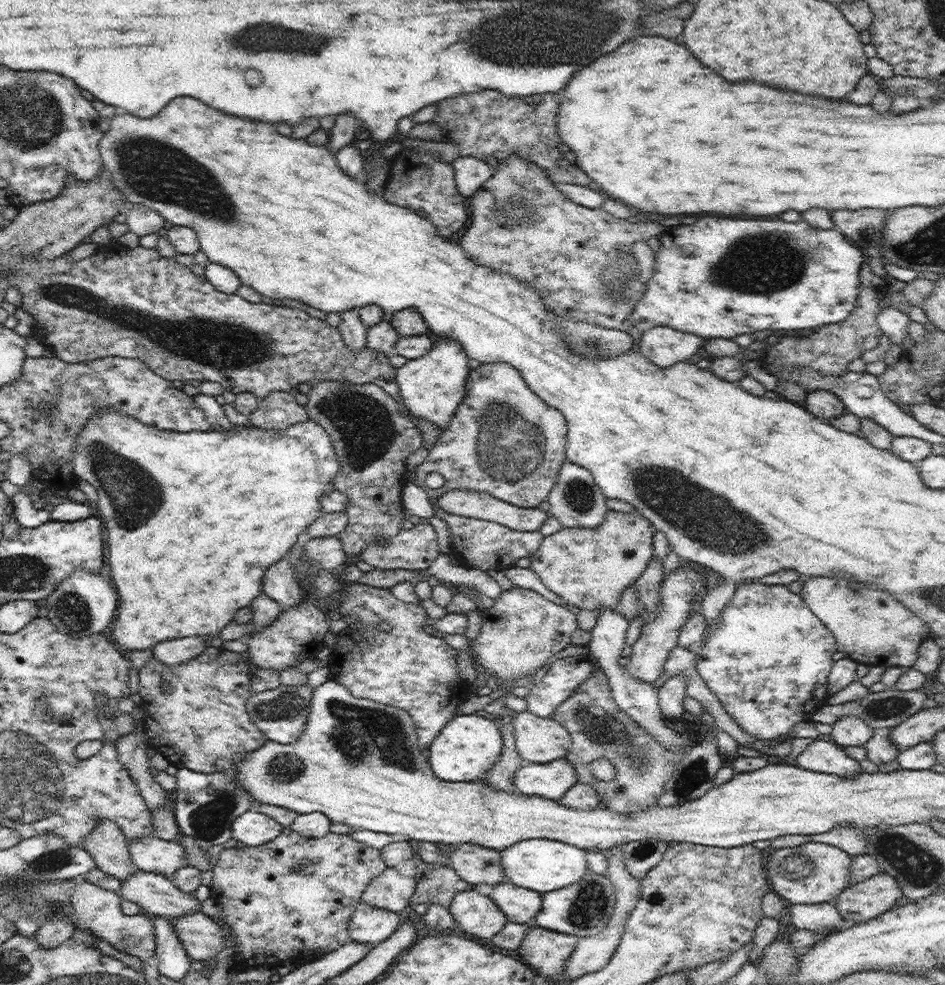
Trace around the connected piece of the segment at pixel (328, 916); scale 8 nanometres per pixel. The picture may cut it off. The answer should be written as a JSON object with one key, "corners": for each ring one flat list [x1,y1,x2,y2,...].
{"corners":[[283,827,283,831,276,836,274,840,260,846,247,846,240,848,226,847,217,857,217,863,213,868,213,881,211,884,212,896,220,904,219,917,223,922,232,928,234,938,236,938,235,964,244,962,248,966,265,966,276,969,287,960,294,960,294,963,301,963,304,956,312,956,314,952,332,952,352,939,348,932,351,916,354,914,356,907,361,902,362,893,366,890,370,881,388,868,384,860,381,859,381,851,377,848,370,848,357,840,354,840,349,833,336,834,327,832,322,838,306,838,298,834,290,827]]}

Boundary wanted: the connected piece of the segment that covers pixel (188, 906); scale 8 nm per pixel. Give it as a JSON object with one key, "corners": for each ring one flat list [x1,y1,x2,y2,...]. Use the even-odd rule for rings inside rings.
{"corners":[[140,869,122,883,120,895,144,908,149,916,175,919,201,910,193,892,180,890,172,878]]}

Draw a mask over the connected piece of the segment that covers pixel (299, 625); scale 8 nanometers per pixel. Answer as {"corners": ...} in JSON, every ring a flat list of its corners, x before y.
{"corners":[[309,599,297,606,282,608,278,618,262,630,256,630,248,638,244,638,250,653,250,663,262,669,282,671,288,667,296,667,305,659,315,656,323,646,322,638,329,630,329,616]]}

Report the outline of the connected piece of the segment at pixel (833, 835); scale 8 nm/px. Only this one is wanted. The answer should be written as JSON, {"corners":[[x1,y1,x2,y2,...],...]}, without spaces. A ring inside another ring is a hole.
{"corners":[[851,824,839,826,824,834,809,834,808,840,837,846,851,857,864,853,867,845,867,837,863,829]]}

